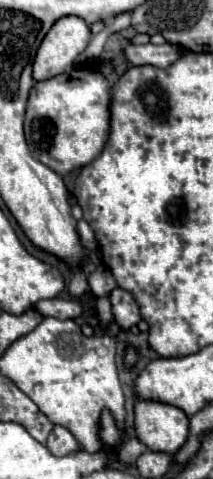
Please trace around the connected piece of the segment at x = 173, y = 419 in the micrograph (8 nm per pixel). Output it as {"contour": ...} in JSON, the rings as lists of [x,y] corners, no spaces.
{"contour":[[[136,400],[134,402],[134,424],[136,436],[148,450],[164,450],[164,454],[174,456],[188,440],[190,420],[174,406]]]}

